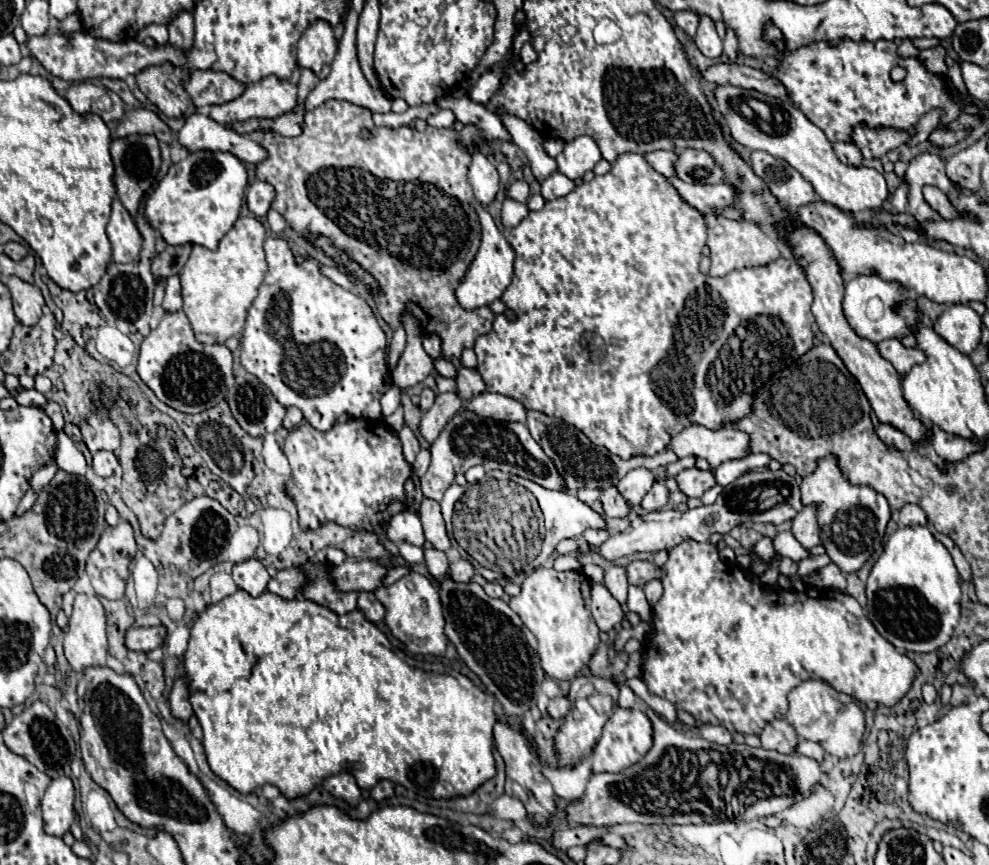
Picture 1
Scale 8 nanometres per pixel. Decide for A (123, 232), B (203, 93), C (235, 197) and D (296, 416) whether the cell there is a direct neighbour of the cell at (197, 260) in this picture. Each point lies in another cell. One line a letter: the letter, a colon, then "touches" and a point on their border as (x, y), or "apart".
A: apart
B: apart
C: touches (219, 242)
D: apart

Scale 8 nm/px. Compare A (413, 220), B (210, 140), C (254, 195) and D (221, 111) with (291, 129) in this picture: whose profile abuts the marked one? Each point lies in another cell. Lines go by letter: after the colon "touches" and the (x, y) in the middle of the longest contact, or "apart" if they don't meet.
A: touches (283, 134)
B: touches (241, 133)
C: apart
D: touches (265, 118)

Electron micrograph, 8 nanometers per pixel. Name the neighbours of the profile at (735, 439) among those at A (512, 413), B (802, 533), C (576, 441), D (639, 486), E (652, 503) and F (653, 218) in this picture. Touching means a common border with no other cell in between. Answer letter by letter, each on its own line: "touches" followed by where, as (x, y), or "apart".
A: apart
B: apart
C: touches (674, 452)
D: apart
E: apart
F: touches (699, 425)

